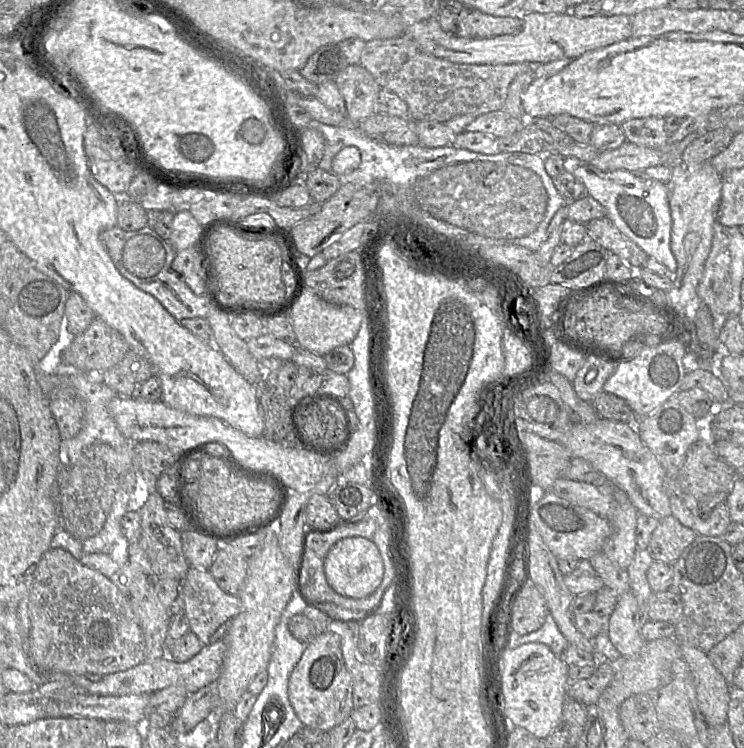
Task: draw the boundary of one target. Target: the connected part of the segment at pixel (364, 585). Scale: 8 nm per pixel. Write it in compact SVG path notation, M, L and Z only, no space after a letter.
M363 537L344 538L334 544L324 560L324 573L330 587L342 596L365 598L381 584L384 574L383 560L377 546Z

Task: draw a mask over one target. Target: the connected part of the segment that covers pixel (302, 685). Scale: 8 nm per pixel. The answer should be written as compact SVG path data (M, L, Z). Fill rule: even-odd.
M338 629L318 634L305 650L290 674L289 701L304 726L329 732L350 717L353 709L353 680L342 656Z

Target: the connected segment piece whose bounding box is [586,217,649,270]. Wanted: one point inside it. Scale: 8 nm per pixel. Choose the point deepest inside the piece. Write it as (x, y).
(602, 231)

